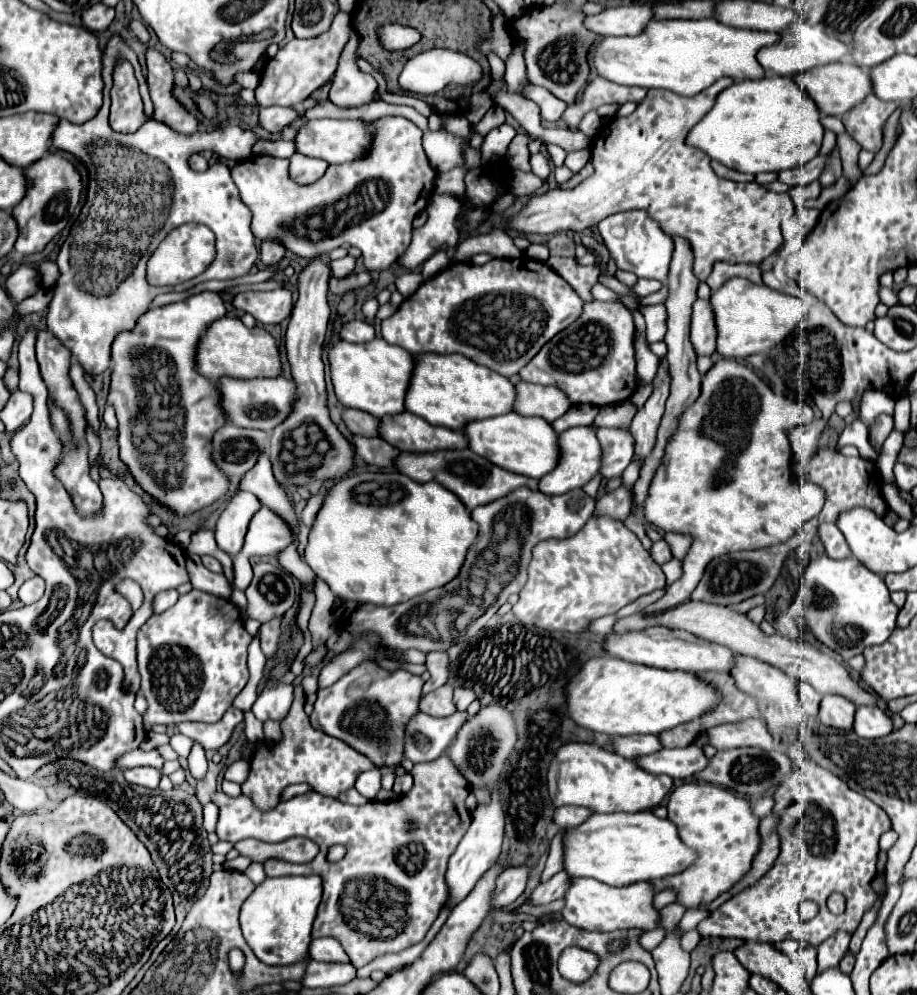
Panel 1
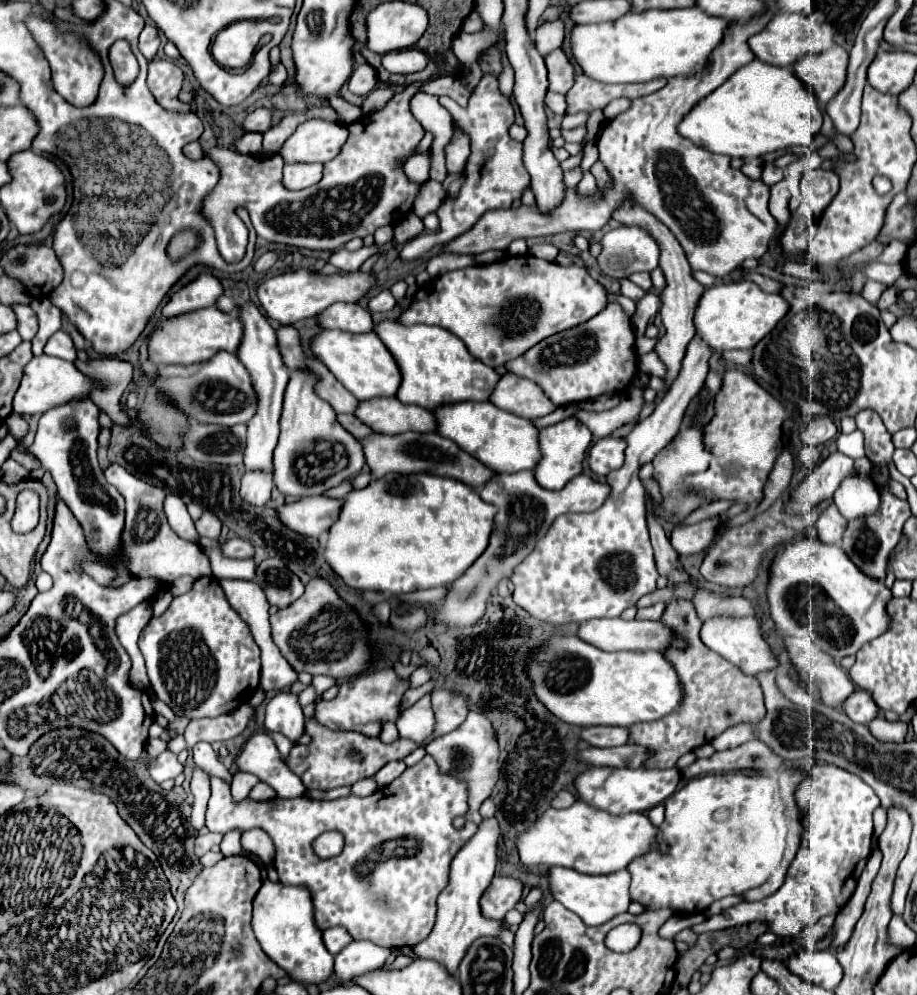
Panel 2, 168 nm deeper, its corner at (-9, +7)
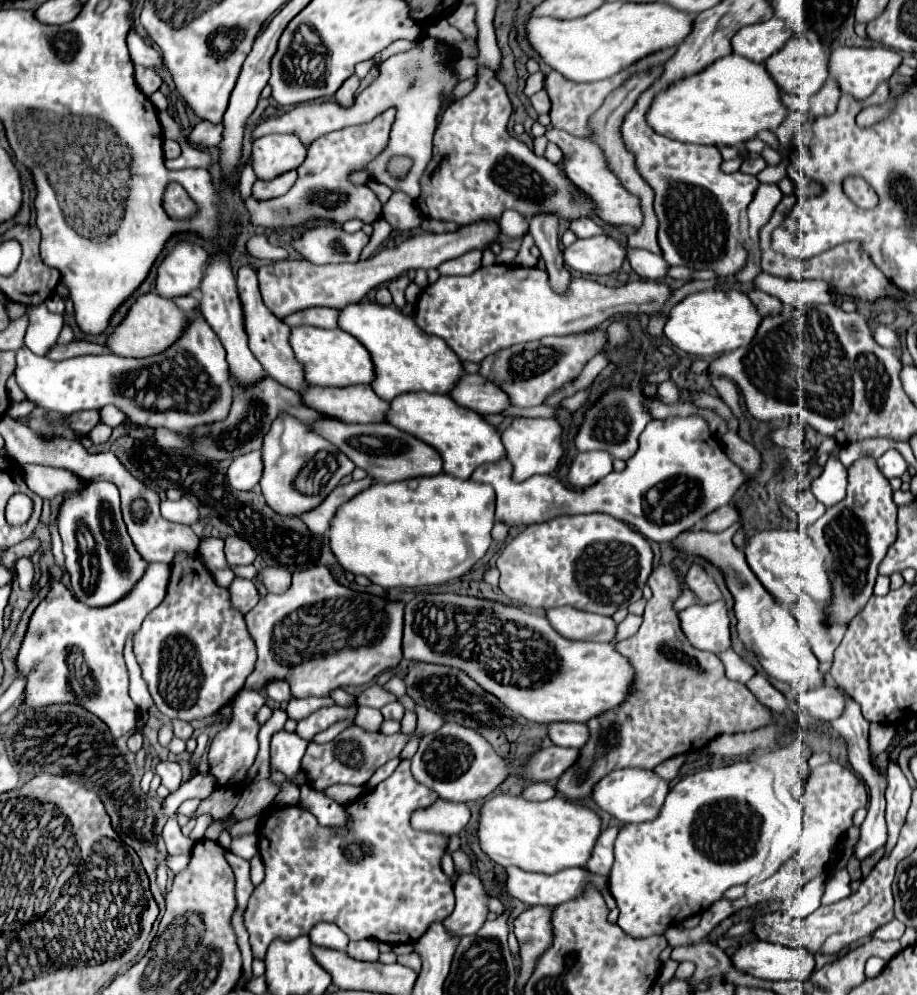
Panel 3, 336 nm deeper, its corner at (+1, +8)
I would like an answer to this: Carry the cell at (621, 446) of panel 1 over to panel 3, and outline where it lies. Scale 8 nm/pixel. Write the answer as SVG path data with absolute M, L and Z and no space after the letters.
M580 452L570 466L568 482L574 488L588 488L612 472L612 456L608 452Z

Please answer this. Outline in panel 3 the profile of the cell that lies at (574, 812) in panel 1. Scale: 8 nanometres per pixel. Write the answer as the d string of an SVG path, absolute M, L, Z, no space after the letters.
M536 782L536 784L530 784L530 786L524 790L524 798L536 800L536 802L540 802L540 800L550 800L550 798L554 798L554 796L558 796L558 792L556 792L556 788L554 788L550 782Z

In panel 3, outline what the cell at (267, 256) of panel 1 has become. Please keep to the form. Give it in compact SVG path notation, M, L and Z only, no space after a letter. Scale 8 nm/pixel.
M246 264L238 270L238 292L240 292L242 306L244 306L244 328L248 334L250 350L254 352L258 362L264 366L266 374L296 392L306 392L310 388L310 384L304 376L304 366L296 360L296 356L288 344L290 326L284 324L282 320L278 320L276 316L272 316L268 312L268 308L264 306L264 302L260 298L260 290L258 290L258 276L250 264Z

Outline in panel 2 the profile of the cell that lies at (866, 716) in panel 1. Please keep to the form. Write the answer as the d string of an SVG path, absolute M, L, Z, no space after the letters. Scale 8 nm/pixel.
M856 689L842 705L842 711L856 723L864 723L866 721L872 721L874 717L878 717L878 707L876 703L872 701L870 693L862 691L862 689Z

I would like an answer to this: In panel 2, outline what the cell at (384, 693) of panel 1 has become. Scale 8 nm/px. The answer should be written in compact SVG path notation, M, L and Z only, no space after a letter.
M382 667L376 671L368 671L368 675L360 675L354 679L348 679L340 685L340 693L336 699L332 701L318 701L316 703L316 711L314 711L314 719L332 729L332 731L358 731L364 733L368 737L378 737L382 723L384 721L396 721L400 711L400 699L404 695L404 691L408 689L408 681L400 681L394 673L394 669L390 667Z

